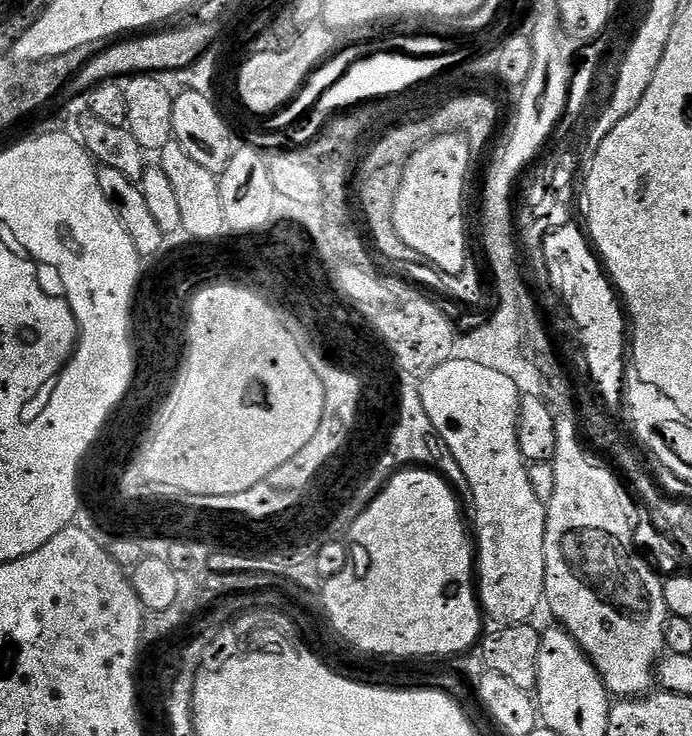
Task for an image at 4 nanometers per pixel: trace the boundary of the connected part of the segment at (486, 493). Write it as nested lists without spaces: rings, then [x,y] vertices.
[[[455,359],[447,360],[442,366],[438,366],[433,372],[428,373],[427,376],[423,377],[419,381],[420,385],[420,397],[422,398],[422,406],[426,406],[426,414],[430,414],[430,422],[434,422],[434,430],[438,430],[438,434],[442,438],[442,442],[446,442],[446,446],[450,450],[450,454],[454,454],[454,462],[458,462],[458,466],[462,466],[462,474],[466,474],[466,482],[470,482],[470,490],[472,491],[472,498],[470,501],[471,507],[476,507],[476,536],[474,532],[474,540],[478,545],[478,600],[482,605],[483,611],[485,613],[488,612],[493,616],[497,621],[495,622],[500,626],[507,626],[509,624],[523,624],[525,622],[531,621],[533,618],[532,615],[536,612],[536,607],[541,607],[542,601],[545,599],[544,595],[544,535],[546,534],[546,504],[539,500],[538,495],[534,492],[534,486],[531,485],[531,474],[529,472],[530,464],[525,460],[522,450],[519,448],[519,438],[518,438],[518,430],[517,426],[519,424],[519,408],[520,408],[520,399],[522,397],[522,393],[520,392],[518,386],[515,382],[510,379],[510,377],[505,376],[504,374],[500,374],[495,370],[490,370],[489,367],[478,366],[477,363],[473,362],[464,362],[458,361]]]

